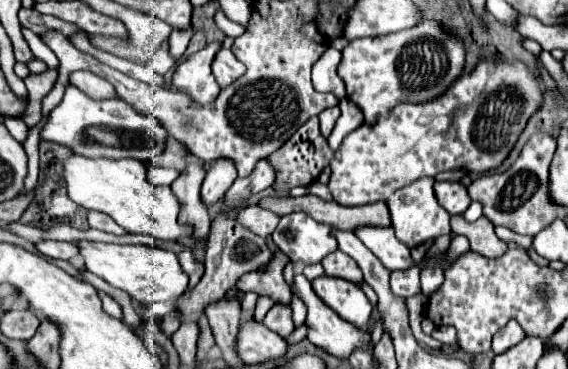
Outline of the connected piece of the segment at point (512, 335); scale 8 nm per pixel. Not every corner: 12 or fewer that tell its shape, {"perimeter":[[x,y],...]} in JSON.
{"perimeter":[[517,321],[493,337],[493,351],[503,353],[527,333]]}

